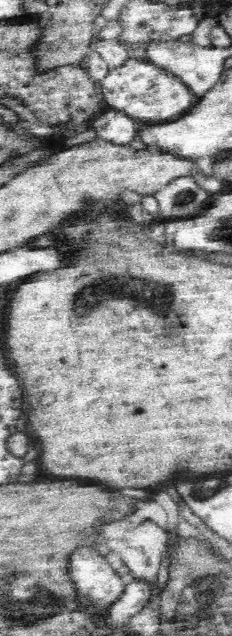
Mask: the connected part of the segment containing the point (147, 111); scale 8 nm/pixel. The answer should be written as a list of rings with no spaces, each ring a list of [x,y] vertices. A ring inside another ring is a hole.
[[[132,59],[126,66],[110,69],[107,78],[103,80],[101,93],[105,107],[117,109],[135,120],[150,125],[176,122],[196,103],[178,78],[151,62]]]

